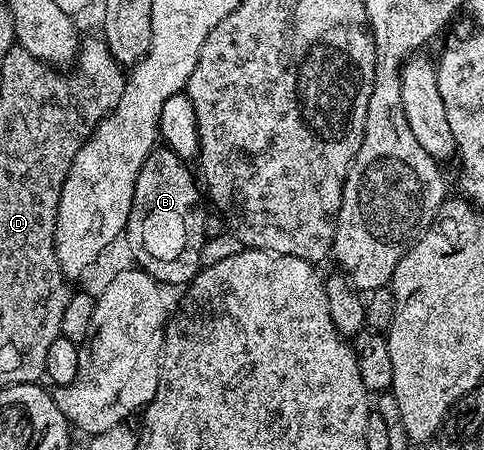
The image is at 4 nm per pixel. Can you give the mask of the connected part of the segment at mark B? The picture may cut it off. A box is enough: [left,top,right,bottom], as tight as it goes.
[123,144,207,287]

